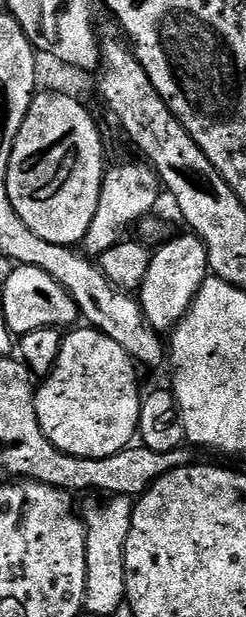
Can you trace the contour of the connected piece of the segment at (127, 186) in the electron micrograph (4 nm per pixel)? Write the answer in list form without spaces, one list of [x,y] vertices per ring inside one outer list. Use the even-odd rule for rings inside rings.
[[[145,161],[138,163],[118,163],[114,168],[107,170],[102,177],[100,201],[96,209],[96,217],[82,238],[81,250],[87,256],[97,257],[103,255],[112,245],[116,245],[123,238],[122,235],[130,226],[132,228],[139,221],[145,219],[154,210],[160,195],[160,180],[154,168]]]

